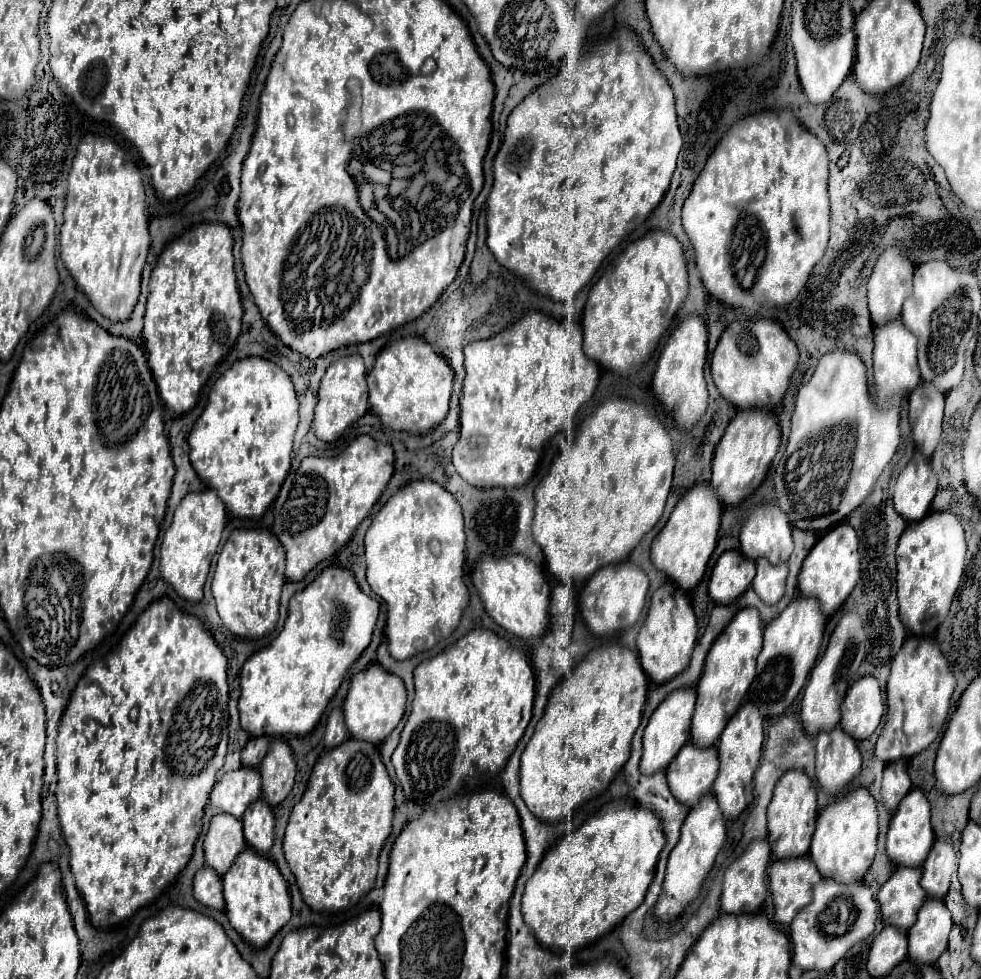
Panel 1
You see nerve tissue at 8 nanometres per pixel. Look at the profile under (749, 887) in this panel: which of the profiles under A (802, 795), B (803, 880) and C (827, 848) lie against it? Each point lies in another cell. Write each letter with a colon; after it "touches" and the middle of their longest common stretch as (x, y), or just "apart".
A: touches (769, 848)
B: touches (767, 879)
C: apart

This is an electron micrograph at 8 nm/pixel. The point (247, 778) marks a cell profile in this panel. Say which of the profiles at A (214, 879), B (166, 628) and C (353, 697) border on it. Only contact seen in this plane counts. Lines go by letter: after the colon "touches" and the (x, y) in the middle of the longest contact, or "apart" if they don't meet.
A: apart
B: touches (211, 791)
C: apart

